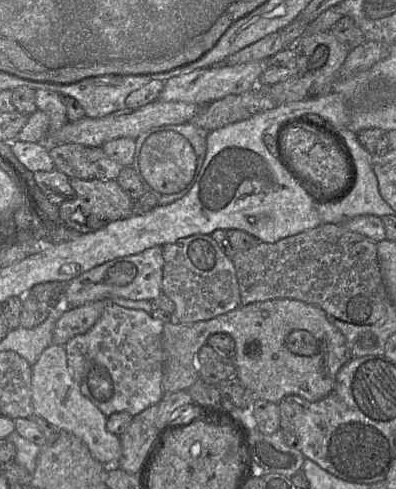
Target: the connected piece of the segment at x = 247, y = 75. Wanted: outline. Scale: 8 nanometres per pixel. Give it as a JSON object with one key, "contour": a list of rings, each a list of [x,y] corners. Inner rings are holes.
{"contour":[[[261,61],[197,69],[167,80],[158,100],[164,102],[187,102],[206,106],[226,96],[241,94],[252,89],[258,84],[263,70],[264,62]]]}

